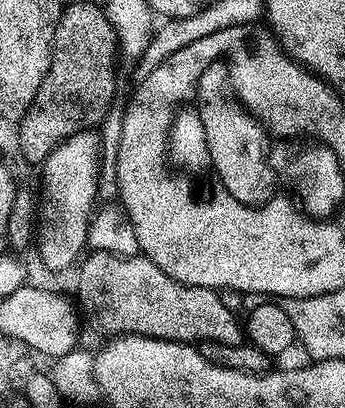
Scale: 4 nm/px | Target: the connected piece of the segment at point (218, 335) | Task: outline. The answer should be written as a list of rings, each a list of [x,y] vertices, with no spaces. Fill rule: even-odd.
[[[92,250],[78,264],[78,271],[78,310],[84,320],[87,318],[107,337],[144,335],[150,339],[168,339],[192,345],[204,341],[217,341],[221,345],[241,345],[245,342],[240,316],[238,319],[227,308],[226,301],[219,296],[222,294],[216,288],[179,283],[142,253],[123,258]]]

